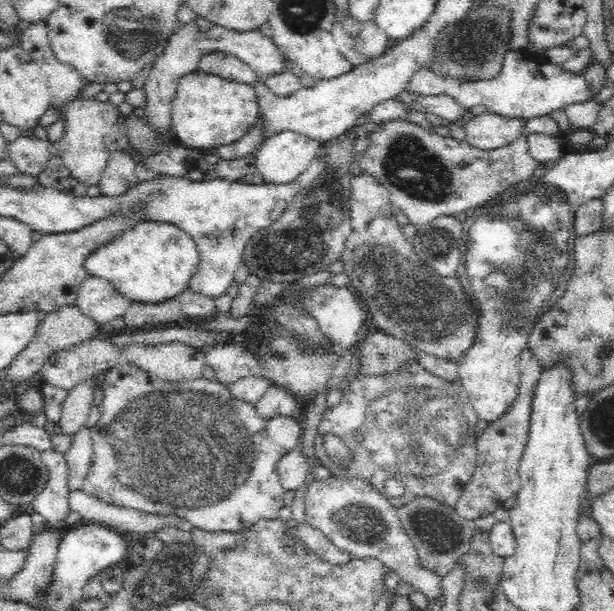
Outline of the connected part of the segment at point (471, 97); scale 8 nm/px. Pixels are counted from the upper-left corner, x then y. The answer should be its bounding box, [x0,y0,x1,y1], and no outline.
[408,50,598,122]

